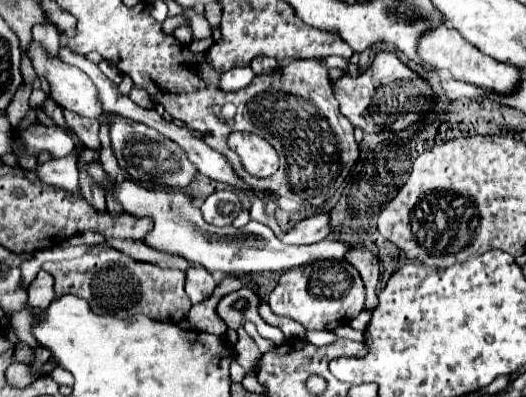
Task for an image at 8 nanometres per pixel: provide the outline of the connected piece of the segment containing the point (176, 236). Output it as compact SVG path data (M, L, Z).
M99 160L85 162L83 168L87 176L93 180L93 184L97 184L105 194L111 194L123 206L125 214L153 220L153 228L143 240L149 248L183 256L189 262L203 266L211 274L223 272L223 274L247 276L247 274L257 274L265 270L271 270L271 272L289 270L301 264L309 264L313 260L345 260L345 252L349 252L351 248L349 244L339 240L321 240L309 246L287 246L273 234L269 226L259 224L255 220L249 220L243 228L237 228L237 230L217 228L203 220L197 198L185 194L183 190L165 190L165 188L151 190L133 180L119 180L119 182L111 180Z

